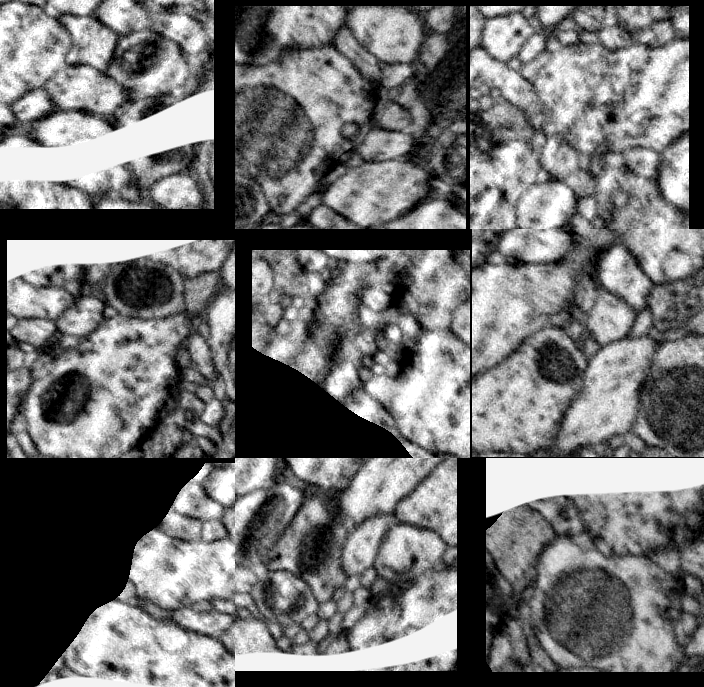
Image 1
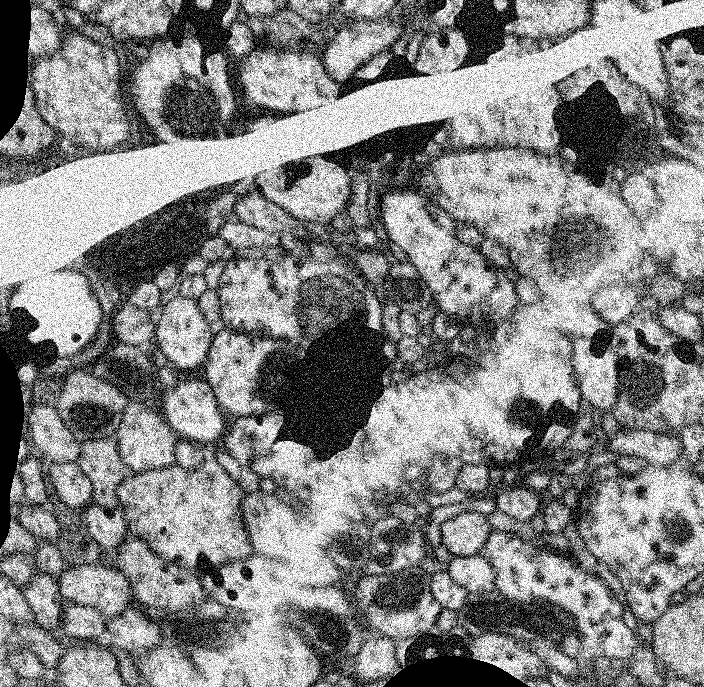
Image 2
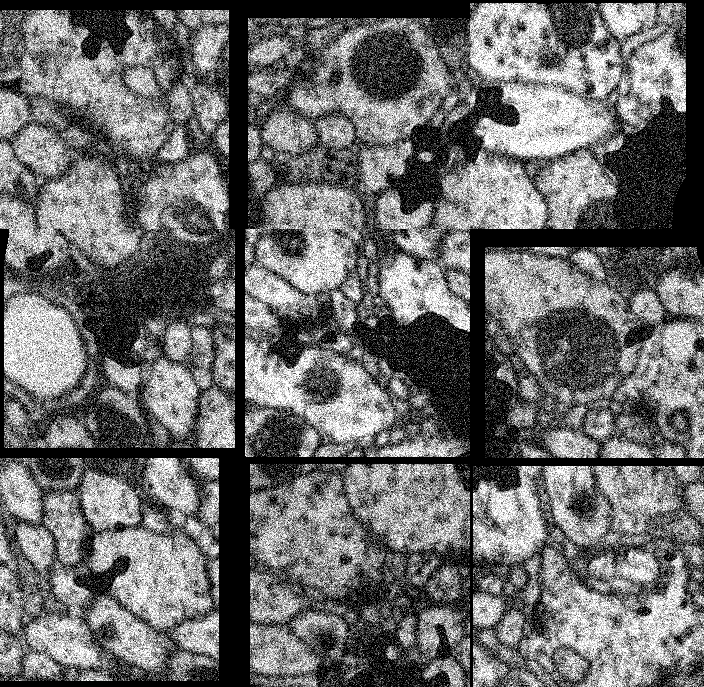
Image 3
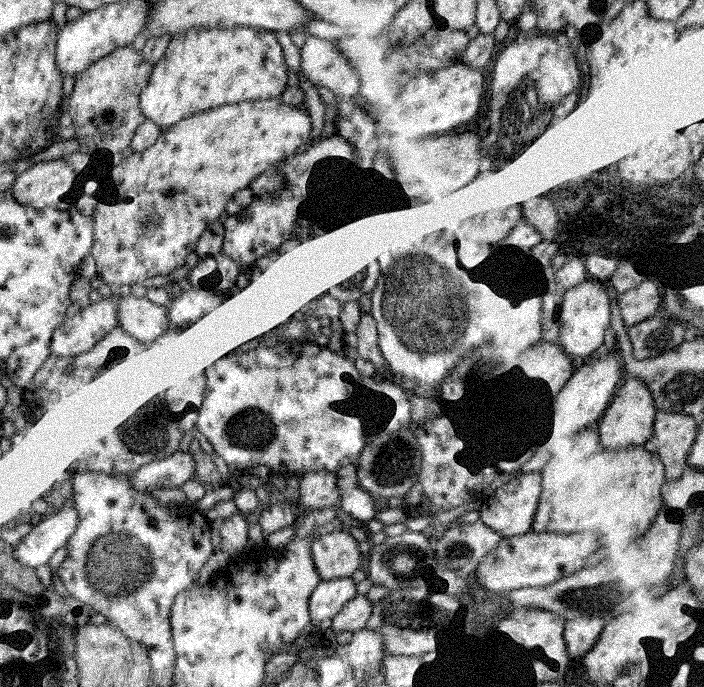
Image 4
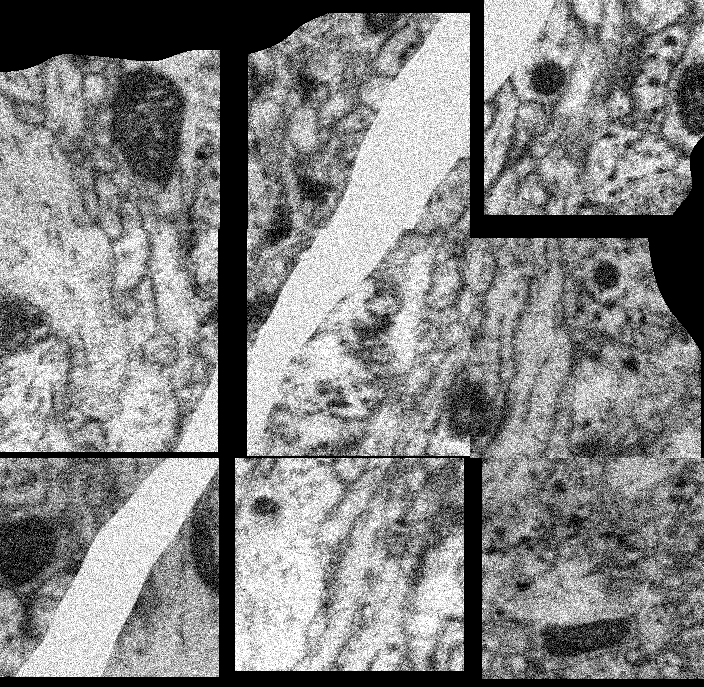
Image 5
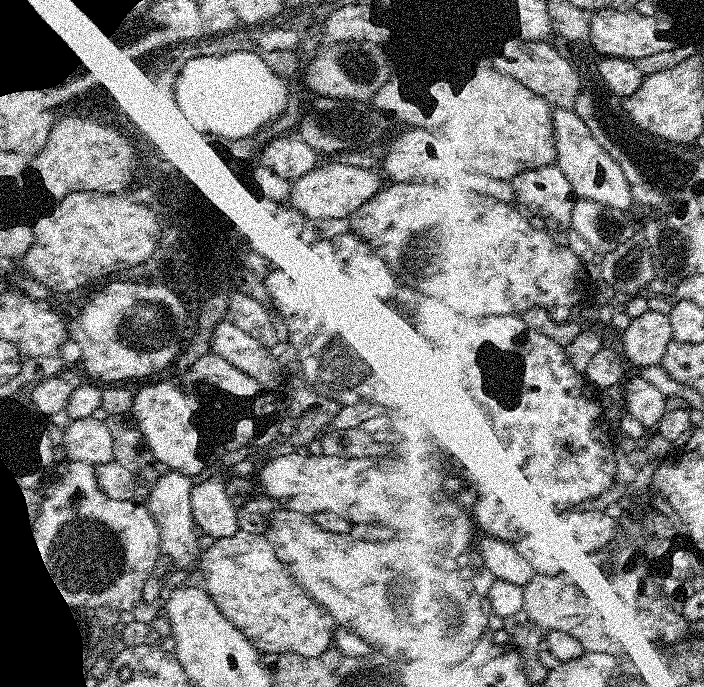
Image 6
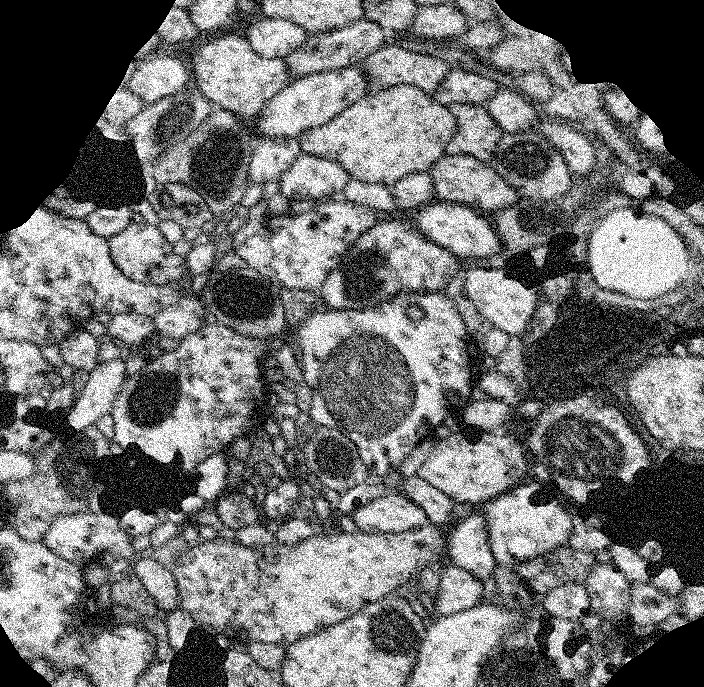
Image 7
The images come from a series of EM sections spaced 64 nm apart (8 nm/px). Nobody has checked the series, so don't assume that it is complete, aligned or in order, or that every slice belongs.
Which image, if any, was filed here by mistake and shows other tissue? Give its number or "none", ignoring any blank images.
5

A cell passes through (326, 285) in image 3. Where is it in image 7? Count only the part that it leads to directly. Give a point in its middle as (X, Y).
(476, 467)

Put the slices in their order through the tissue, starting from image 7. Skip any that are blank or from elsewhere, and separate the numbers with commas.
7, 1, 4, 2, 6, 3

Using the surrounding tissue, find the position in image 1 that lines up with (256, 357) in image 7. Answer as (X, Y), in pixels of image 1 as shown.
(165, 344)

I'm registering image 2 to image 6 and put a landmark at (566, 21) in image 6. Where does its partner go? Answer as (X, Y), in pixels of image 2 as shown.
(141, 634)

